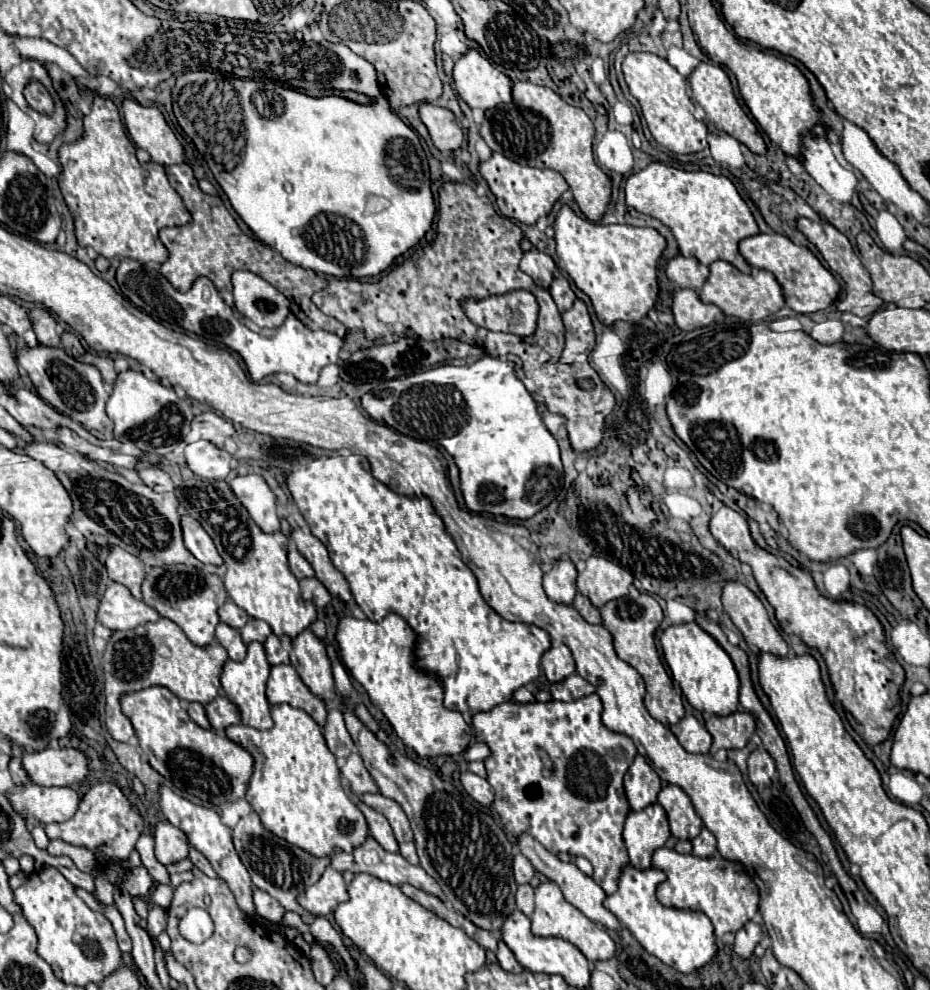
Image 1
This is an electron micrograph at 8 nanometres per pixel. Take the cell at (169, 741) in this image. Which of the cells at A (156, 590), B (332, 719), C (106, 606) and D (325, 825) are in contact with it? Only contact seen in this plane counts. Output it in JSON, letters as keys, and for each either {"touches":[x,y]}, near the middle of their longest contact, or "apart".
{"A":"apart","B":"apart","C":"apart","D":{"touches":[249,755]}}

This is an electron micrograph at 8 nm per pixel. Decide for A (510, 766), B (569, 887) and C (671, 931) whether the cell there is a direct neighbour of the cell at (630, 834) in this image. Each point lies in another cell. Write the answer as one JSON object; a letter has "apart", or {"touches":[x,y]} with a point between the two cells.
{"A":{"touches":[623,839]},"B":"apart","C":{"touches":[640,869]}}

